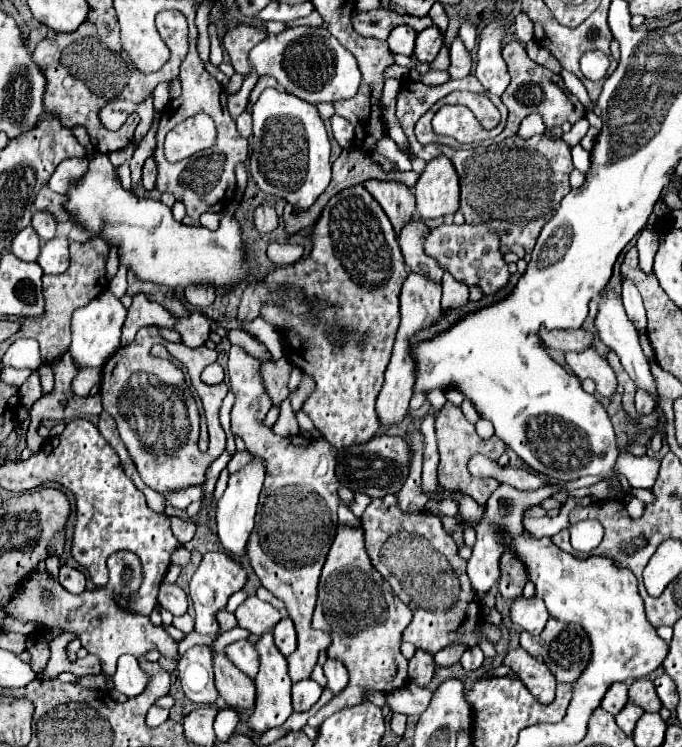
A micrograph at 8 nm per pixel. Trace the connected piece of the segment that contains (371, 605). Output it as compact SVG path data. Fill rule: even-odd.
M339 525L335 541L329 549L323 575L319 581L319 599L313 613L313 629L325 629L331 633L333 643L327 651L329 657L337 657L349 671L347 687L323 705L307 725L319 729L319 723L331 713L365 701L367 691L391 693L409 683L407 659L401 655L401 633L411 623L413 611L405 605L391 585L371 565L365 551L363 527Z

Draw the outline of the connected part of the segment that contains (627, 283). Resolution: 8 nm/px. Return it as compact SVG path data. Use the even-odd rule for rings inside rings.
M623 279L623 293L621 295L623 295L623 305L625 305L629 319L633 319L637 329L645 329L647 327L647 315L645 315L643 299L641 299L641 295L639 295L639 291L631 279Z

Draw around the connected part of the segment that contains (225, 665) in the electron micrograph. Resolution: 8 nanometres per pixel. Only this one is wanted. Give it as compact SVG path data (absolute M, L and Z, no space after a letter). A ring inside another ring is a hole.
M225 653L213 655L213 673L219 695L229 707L251 709L255 705L255 683L243 671L239 671Z

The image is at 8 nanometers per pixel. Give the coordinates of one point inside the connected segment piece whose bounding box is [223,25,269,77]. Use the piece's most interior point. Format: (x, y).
(238, 46)

